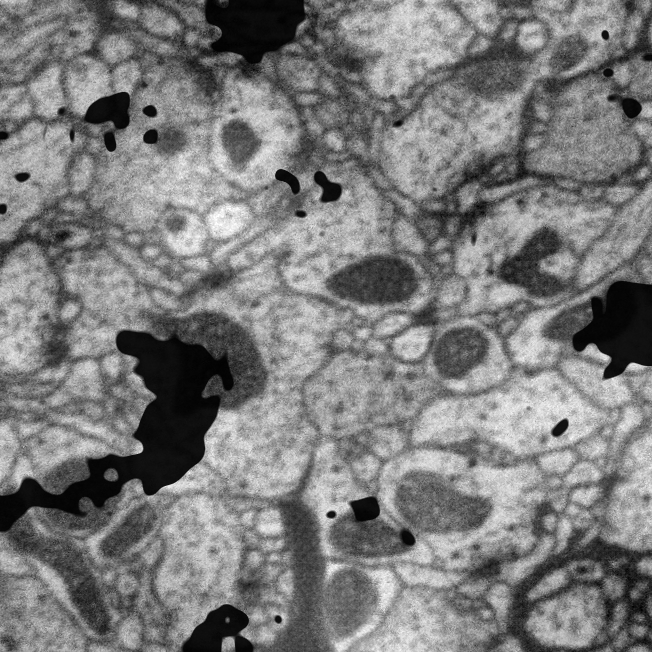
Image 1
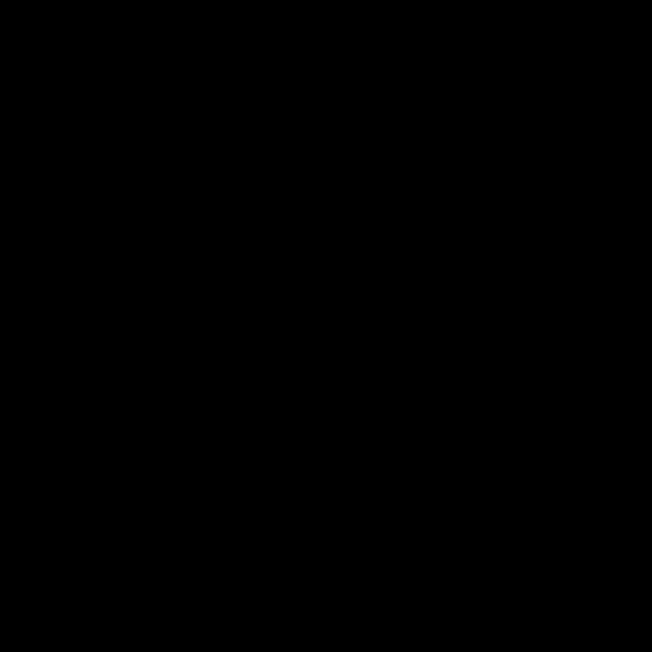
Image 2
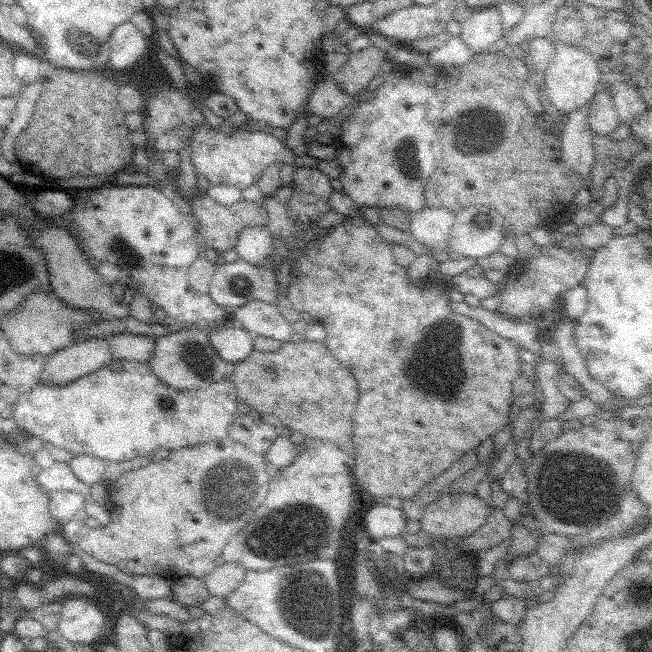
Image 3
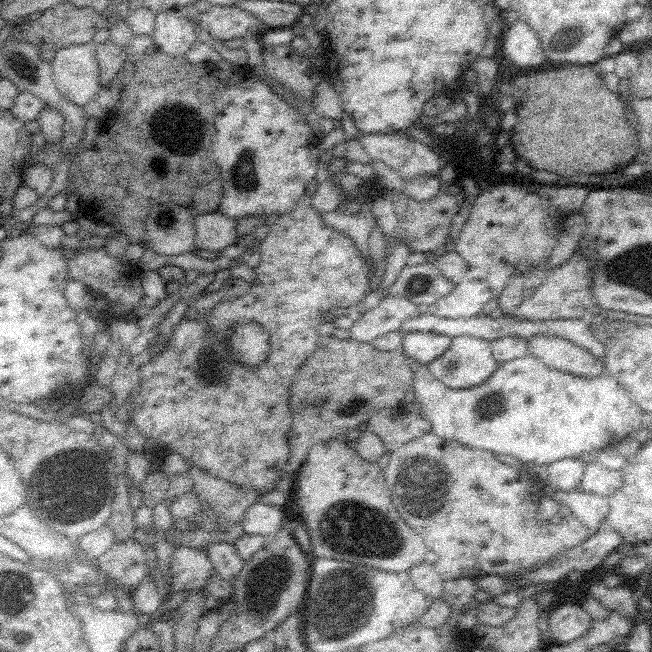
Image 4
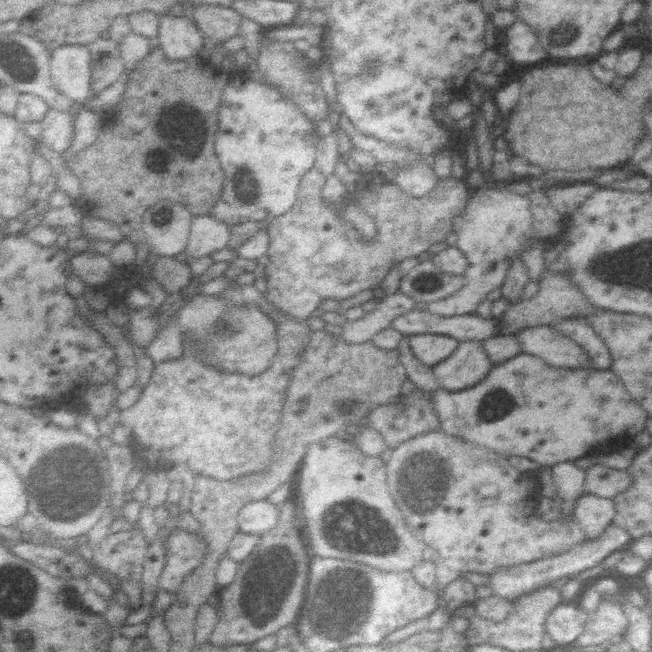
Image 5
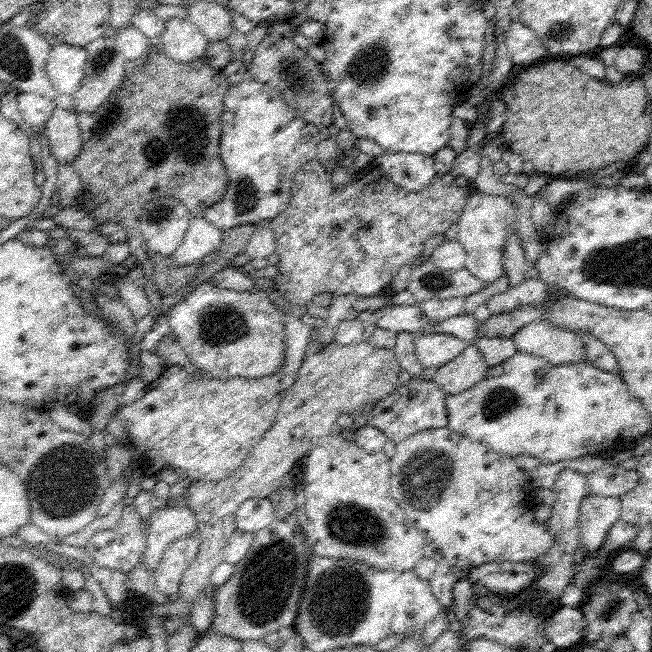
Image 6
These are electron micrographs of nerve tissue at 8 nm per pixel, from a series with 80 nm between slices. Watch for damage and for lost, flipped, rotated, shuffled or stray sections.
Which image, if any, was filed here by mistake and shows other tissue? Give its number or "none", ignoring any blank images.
none

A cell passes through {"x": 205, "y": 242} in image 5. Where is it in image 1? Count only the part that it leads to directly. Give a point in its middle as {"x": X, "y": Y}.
{"x": 229, "y": 219}

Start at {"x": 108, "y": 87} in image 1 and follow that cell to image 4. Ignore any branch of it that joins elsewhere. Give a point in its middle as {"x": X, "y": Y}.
{"x": 76, "y": 73}

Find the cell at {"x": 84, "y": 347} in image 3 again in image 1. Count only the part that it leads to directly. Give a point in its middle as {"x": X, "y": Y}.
{"x": 607, "y": 388}

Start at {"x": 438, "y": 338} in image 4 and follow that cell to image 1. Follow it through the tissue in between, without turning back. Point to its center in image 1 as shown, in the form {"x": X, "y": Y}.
{"x": 410, "y": 346}

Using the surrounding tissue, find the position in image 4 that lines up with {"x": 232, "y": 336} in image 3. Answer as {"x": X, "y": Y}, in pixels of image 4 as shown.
{"x": 419, "y": 336}

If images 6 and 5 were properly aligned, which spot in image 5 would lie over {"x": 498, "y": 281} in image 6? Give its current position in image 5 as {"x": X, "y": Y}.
{"x": 498, "y": 281}

